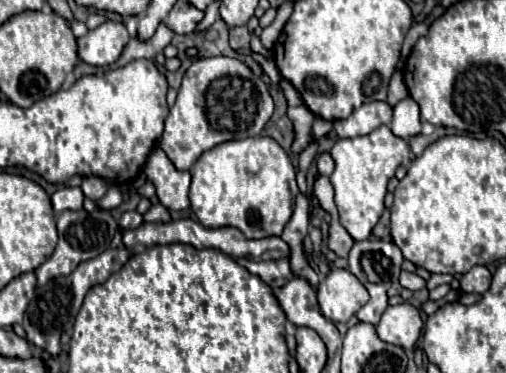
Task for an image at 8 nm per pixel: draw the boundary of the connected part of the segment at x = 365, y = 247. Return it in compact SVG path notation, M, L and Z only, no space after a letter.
M370 237L366 241L354 243L354 247L350 249L350 255L348 255L348 265L350 265L350 271L360 279L360 283L370 293L370 301L356 313L358 321L370 323L370 325L376 325L380 321L384 309L388 307L388 295L386 295L386 291L392 285L392 281L398 279L402 261L404 261L404 257L402 257L400 249L394 243L388 243L388 241L382 241L382 239L376 239L376 237Z

